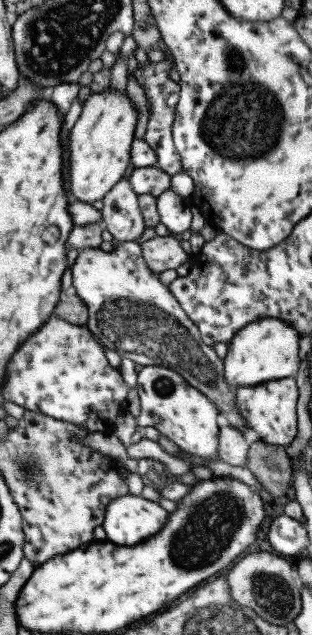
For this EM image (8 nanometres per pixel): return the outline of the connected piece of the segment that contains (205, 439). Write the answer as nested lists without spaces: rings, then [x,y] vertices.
[[[142,366],[137,372],[135,387],[140,400],[140,413],[136,416],[138,427],[159,432],[188,455],[208,461],[218,460],[218,414],[214,404],[210,404],[206,396],[202,396],[180,375],[165,366]]]

